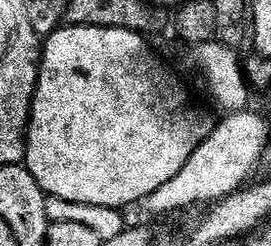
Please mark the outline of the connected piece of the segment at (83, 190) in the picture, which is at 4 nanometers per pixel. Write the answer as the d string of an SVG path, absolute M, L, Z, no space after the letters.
M67 25L60 27L53 33L46 34L45 40L41 45L41 60L39 63L39 78L37 79L37 87L33 95L33 103L31 104L31 118L27 124L27 156L25 164L27 170L33 175L33 179L37 179L37 183L42 187L44 194L47 197L56 197L57 199L65 199L69 203L85 203L93 207L109 207L110 209L117 209L120 211L126 210L126 205L135 205L146 202L149 195L153 195L153 191L157 191L157 187L161 187L161 183L169 183L169 179L173 179L173 175L177 175L177 171L181 171L181 167L185 167L185 163L189 163L189 159L193 155L193 151L197 151L197 147L201 147L207 139L209 139L212 131L215 129L217 121L216 118L211 118L209 114L203 109L198 109L197 106L191 102L191 97L187 94L185 86L179 82L179 77L173 70L167 69L167 65L158 57L157 54L151 50L151 45L146 36L141 33L134 33L128 29L102 29L101 27L81 27L80 25Z

